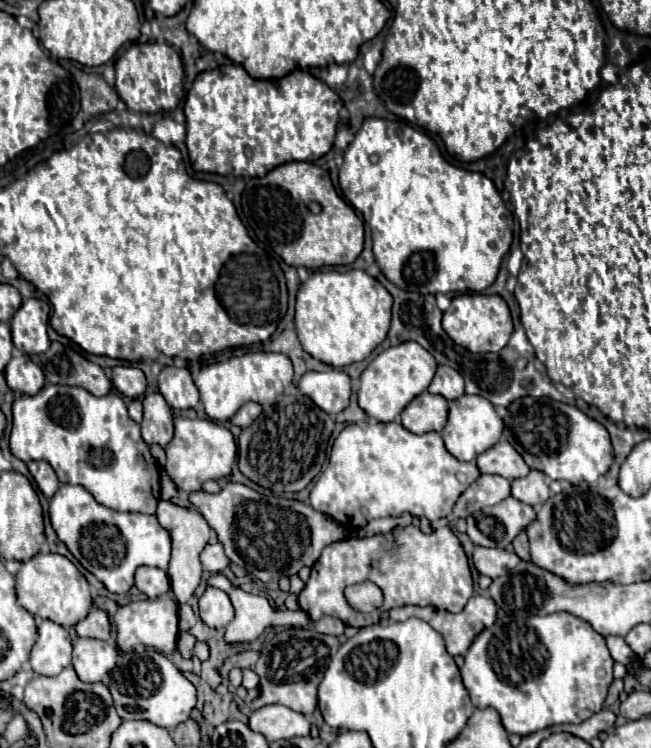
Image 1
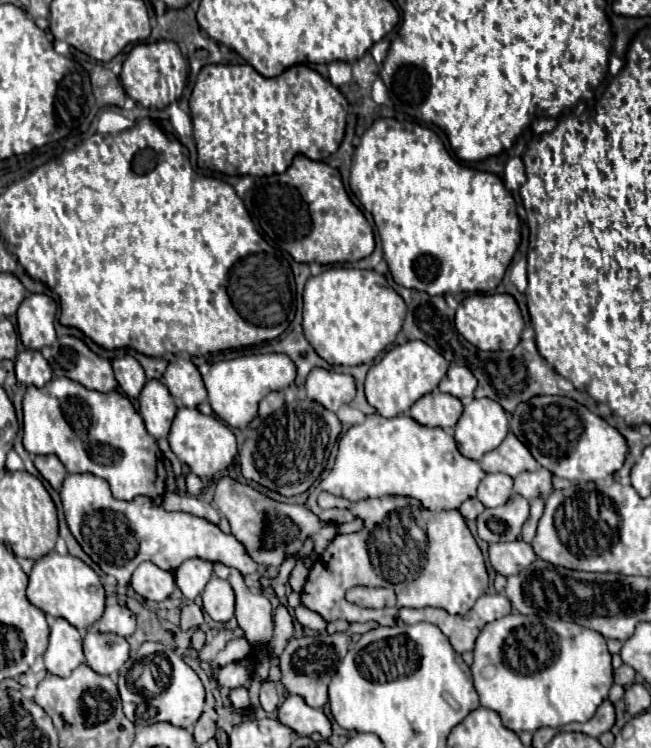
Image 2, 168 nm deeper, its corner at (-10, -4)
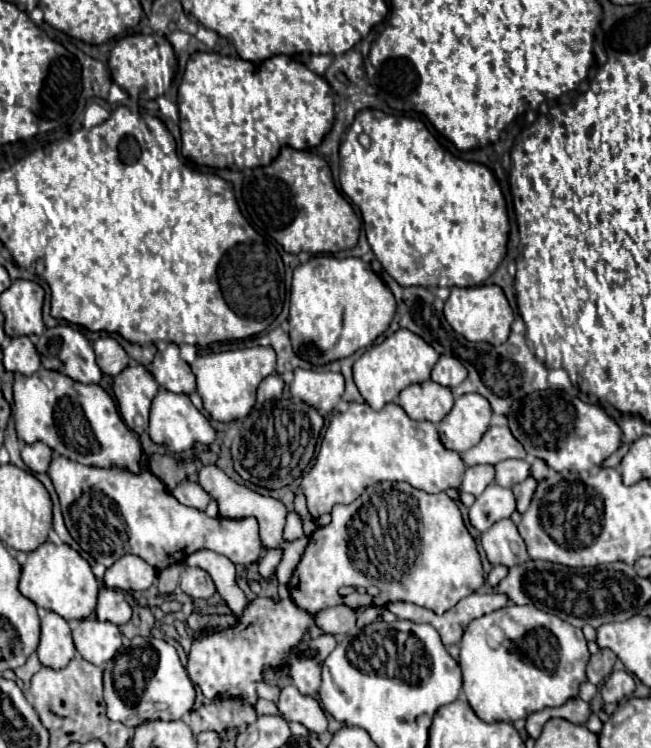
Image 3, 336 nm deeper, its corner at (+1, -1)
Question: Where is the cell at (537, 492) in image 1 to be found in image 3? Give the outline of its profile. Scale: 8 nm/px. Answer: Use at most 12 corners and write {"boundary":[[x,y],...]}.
{"boundary":[[523,459],[495,465],[495,483],[513,487],[531,475]]}

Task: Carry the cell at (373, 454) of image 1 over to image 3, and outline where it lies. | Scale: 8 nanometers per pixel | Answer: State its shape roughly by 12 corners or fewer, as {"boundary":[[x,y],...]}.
{"boundary":[[395,403],[333,415],[301,479],[317,519],[369,485],[459,487],[461,455]]}

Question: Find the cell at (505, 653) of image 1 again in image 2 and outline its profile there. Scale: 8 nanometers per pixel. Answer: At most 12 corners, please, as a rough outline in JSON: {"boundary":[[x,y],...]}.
{"boundary":[[508,614],[476,638],[480,706],[514,732],[608,700],[600,632]]}

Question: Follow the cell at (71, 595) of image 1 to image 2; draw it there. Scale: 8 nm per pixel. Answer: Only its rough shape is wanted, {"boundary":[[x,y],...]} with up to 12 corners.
{"boundary":[[80,558],[36,560],[28,600],[78,630],[104,612],[100,578]]}

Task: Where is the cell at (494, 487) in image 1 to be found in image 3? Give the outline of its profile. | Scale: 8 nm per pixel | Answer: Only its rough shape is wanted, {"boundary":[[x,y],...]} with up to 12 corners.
{"boundary":[[493,465],[465,471],[461,489],[481,495],[495,479]]}

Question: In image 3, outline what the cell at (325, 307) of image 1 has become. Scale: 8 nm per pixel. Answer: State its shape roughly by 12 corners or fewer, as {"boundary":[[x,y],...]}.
{"boundary":[[359,257],[293,271],[289,337],[311,365],[387,331],[391,289]]}

